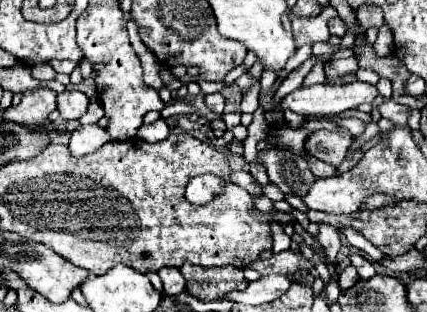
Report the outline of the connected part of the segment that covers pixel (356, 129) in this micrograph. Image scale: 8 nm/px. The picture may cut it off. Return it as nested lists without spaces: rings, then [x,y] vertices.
[[[336,116],[331,117],[331,121],[333,121],[333,123],[337,123],[339,127],[345,127],[345,129],[349,129],[353,137],[359,137],[359,135],[363,133],[363,129],[365,129],[365,123],[363,123],[361,119],[357,119],[357,117],[349,117],[349,119],[341,119]]]

